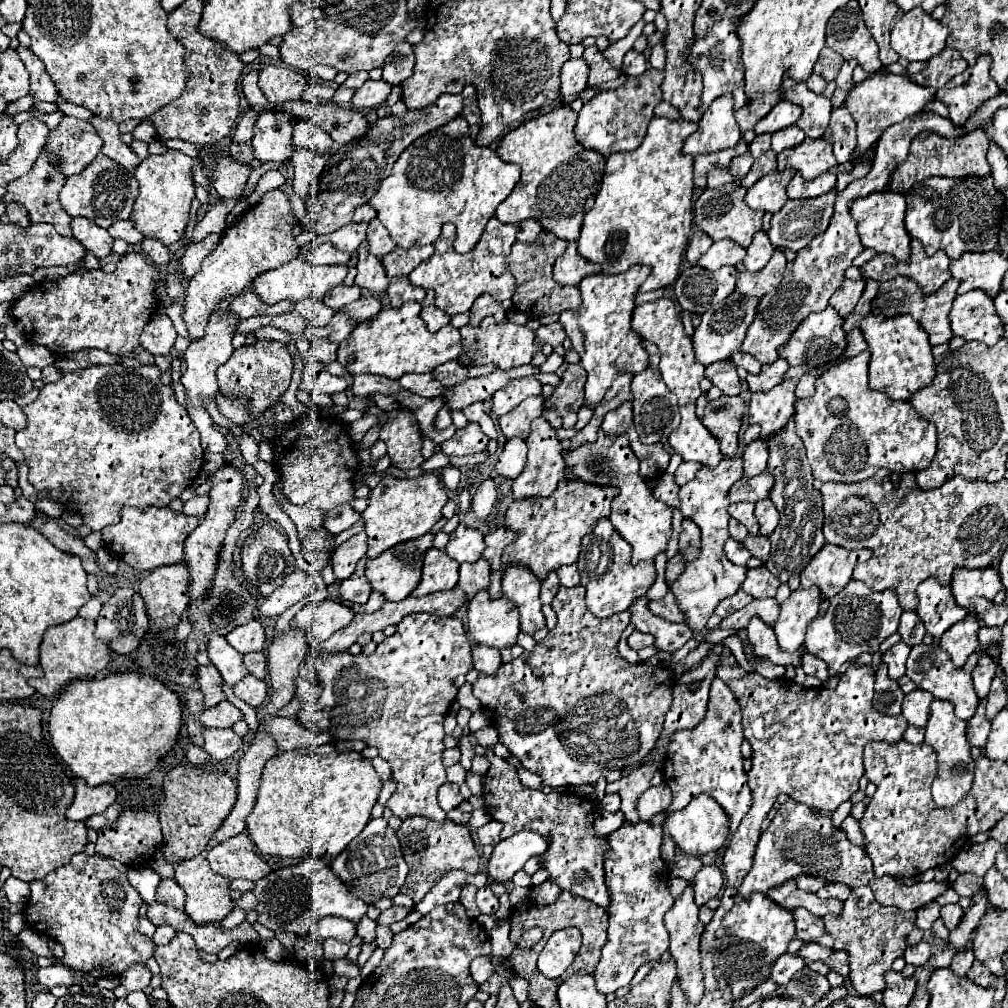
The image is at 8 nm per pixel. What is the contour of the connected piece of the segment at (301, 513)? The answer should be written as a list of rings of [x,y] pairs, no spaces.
[[[288,499],[282,501],[280,509],[294,521],[294,525],[296,525],[296,529],[298,529],[300,541],[302,541],[314,527],[322,527],[322,523],[324,523],[324,511],[310,509],[310,507],[298,507],[298,505],[290,503]]]

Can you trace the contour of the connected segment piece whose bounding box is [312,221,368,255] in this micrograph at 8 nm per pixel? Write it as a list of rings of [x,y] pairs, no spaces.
[[[348,223],[344,227],[340,227],[338,231],[330,233],[330,235],[317,236],[312,241],[312,247],[316,247],[324,242],[332,241],[334,247],[342,249],[342,251],[348,251],[350,255],[356,253],[358,245],[366,239],[366,229],[368,229],[368,223]]]

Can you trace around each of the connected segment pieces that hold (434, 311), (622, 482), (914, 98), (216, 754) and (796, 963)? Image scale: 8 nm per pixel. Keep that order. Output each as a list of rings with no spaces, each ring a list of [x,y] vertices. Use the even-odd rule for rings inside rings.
[[[426,291],[426,297],[424,297],[424,301],[422,301],[422,319],[424,319],[424,323],[426,323],[426,327],[428,327],[430,333],[434,333],[434,331],[438,331],[440,327],[448,325],[450,319],[452,319],[448,313],[442,313],[442,311],[434,305],[434,291]]]
[[[598,431],[598,439],[594,443],[584,443],[572,451],[562,453],[566,467],[564,479],[566,481],[584,481],[596,483],[602,487],[618,487],[620,493],[612,501],[612,515],[610,521],[614,529],[632,545],[632,561],[646,561],[654,559],[660,551],[666,549],[666,543],[672,535],[672,509],[660,503],[652,491],[648,489],[646,481],[638,473],[640,461],[634,457],[634,451],[628,445],[628,437],[610,437]]]
[[[876,71],[870,79],[858,83],[846,97],[844,107],[850,111],[850,115],[854,117],[856,125],[858,125],[858,155],[862,151],[868,151],[870,147],[874,147],[874,143],[878,141],[878,137],[890,127],[896,125],[900,121],[904,121],[906,117],[914,117],[918,115],[928,103],[932,103],[936,99],[936,89],[932,87],[922,87],[912,83],[908,77],[904,75],[892,75],[892,73],[880,73]]]
[[[206,729],[204,731],[204,751],[216,759],[228,759],[242,745],[242,737],[238,737],[232,729]]]
[[[784,953],[772,967],[770,971],[770,979],[778,985],[784,985],[786,981],[790,981],[790,977],[800,971],[804,967],[804,959],[798,957],[798,955],[790,955],[790,953]]]

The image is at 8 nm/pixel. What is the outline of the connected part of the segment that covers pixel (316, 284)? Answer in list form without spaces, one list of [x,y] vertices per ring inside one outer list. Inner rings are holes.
[[[296,257],[290,263],[274,269],[274,271],[260,273],[252,281],[252,287],[258,293],[258,297],[266,303],[274,303],[274,301],[282,301],[282,299],[302,301],[306,297],[324,297],[326,291],[340,285],[346,275],[348,275],[346,265],[310,265],[310,261],[302,261],[302,257]]]

